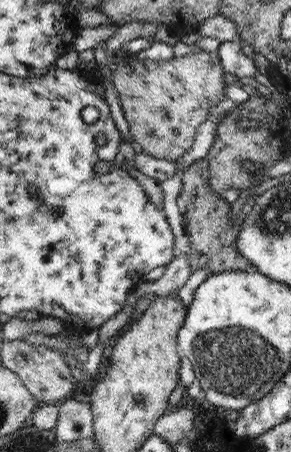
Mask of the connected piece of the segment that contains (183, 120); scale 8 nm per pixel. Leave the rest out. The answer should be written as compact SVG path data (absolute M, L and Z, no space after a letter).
M201 49L189 56L175 56L171 60L142 60L118 63L103 68L112 71L112 81L118 90L130 133L148 155L175 162L191 150L198 127L210 110L225 98L224 69L214 52Z

